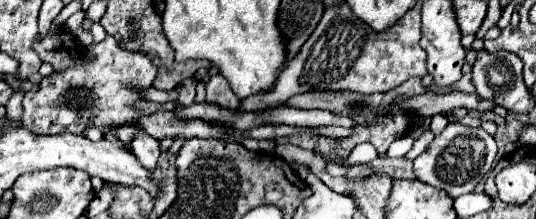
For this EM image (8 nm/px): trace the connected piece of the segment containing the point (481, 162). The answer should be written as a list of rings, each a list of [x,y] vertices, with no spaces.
[[[451,122],[439,136],[433,138],[429,148],[413,160],[413,174],[417,180],[441,188],[449,192],[449,196],[457,198],[461,194],[469,194],[483,180],[483,176],[491,170],[497,156],[495,138],[483,128],[471,128],[463,124]]]

